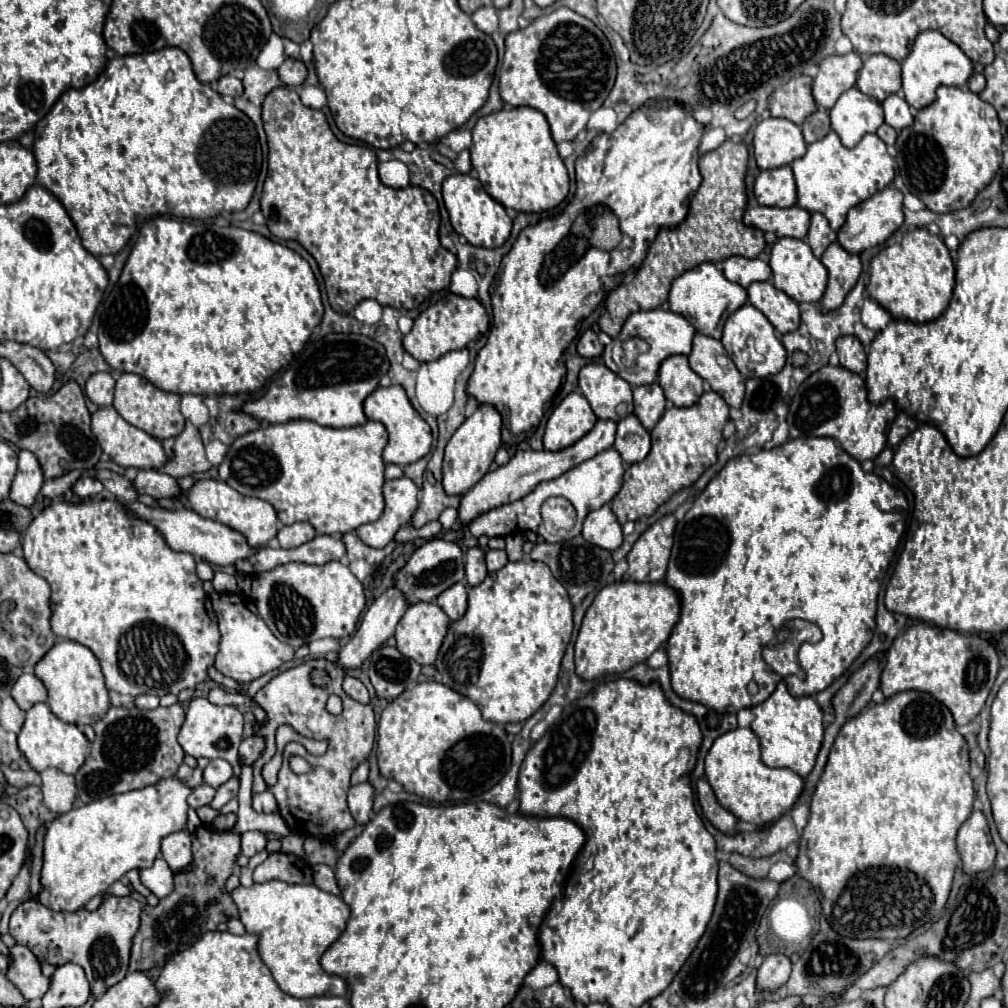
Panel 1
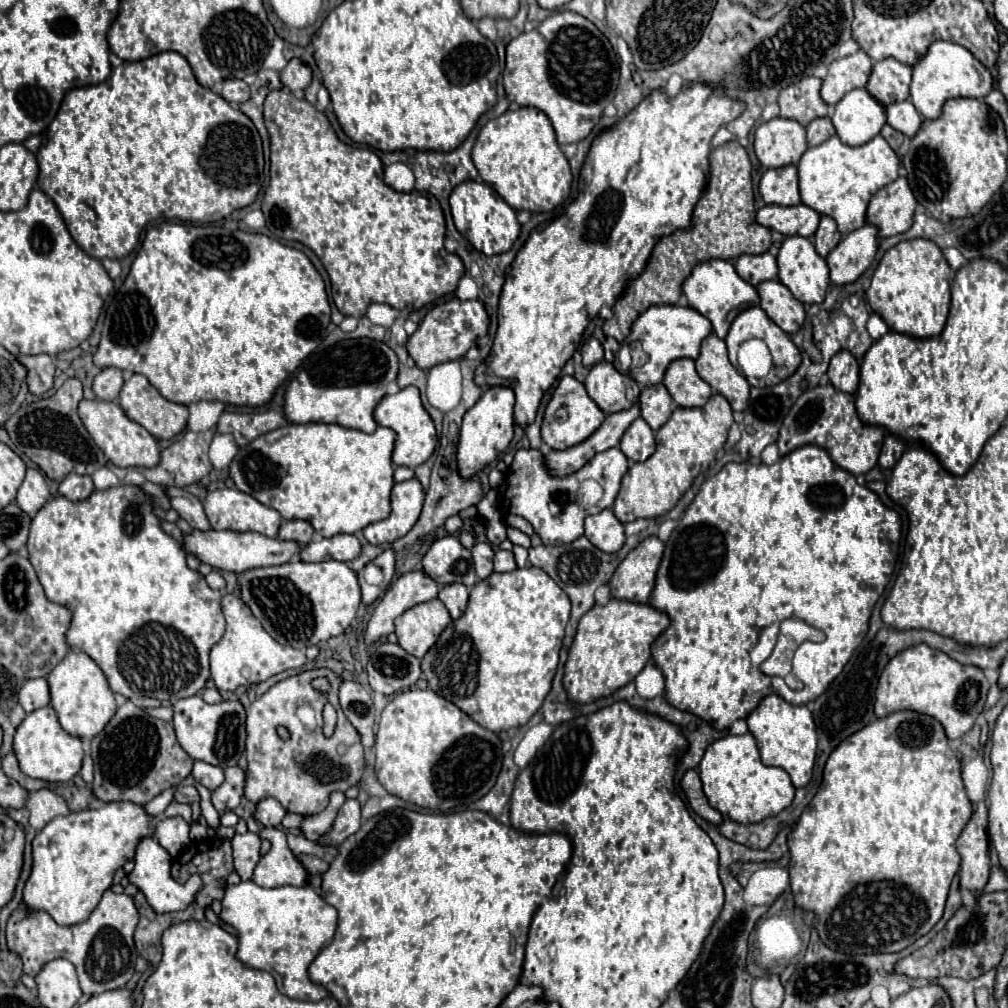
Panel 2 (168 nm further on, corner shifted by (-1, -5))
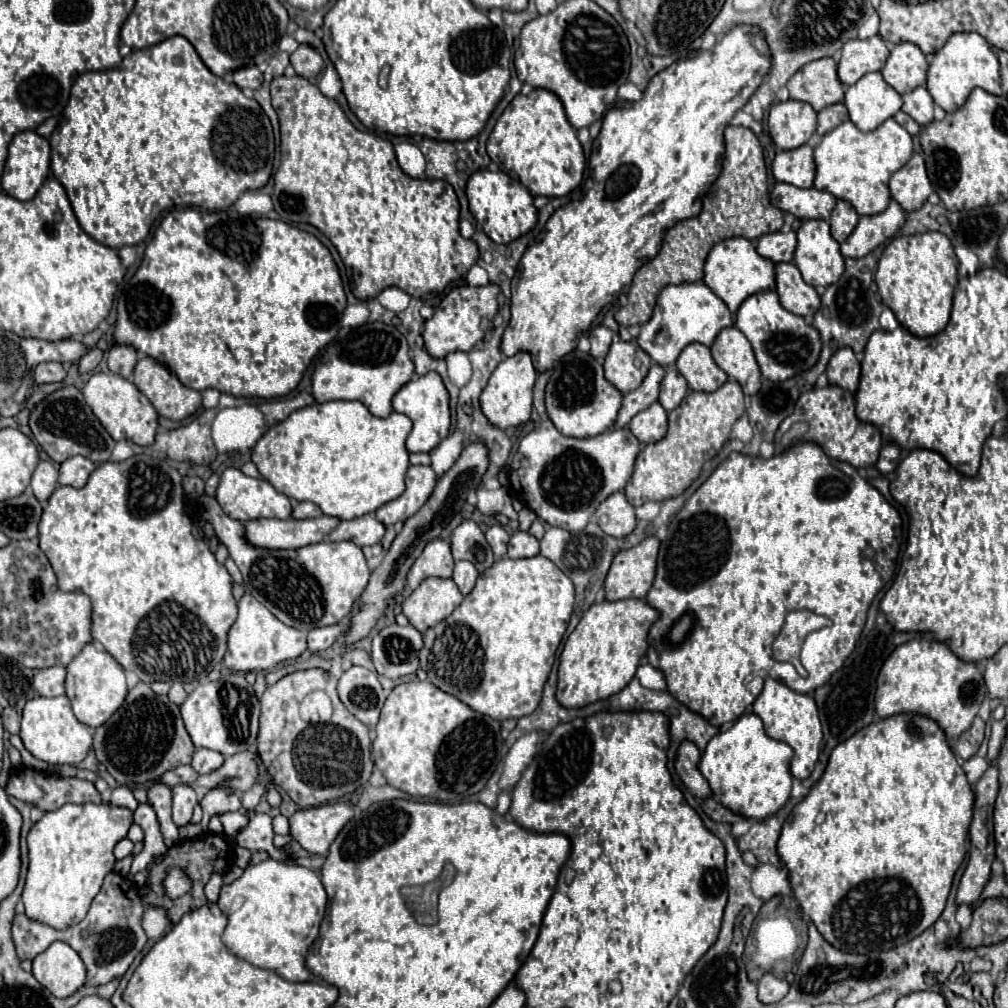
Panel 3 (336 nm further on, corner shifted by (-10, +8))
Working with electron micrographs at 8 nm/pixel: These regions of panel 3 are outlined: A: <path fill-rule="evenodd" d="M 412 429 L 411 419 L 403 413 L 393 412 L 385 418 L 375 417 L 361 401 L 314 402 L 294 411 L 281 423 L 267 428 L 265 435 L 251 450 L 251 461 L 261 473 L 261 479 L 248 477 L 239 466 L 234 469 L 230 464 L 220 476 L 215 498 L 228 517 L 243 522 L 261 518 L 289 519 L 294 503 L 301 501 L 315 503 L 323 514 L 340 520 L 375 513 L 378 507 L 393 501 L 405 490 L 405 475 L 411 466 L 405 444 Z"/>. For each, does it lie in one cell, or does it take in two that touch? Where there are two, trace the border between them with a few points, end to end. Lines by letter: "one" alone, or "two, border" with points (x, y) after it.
A: two, border (262, 478), (266, 479), (279, 492), (286, 494), (294, 502)

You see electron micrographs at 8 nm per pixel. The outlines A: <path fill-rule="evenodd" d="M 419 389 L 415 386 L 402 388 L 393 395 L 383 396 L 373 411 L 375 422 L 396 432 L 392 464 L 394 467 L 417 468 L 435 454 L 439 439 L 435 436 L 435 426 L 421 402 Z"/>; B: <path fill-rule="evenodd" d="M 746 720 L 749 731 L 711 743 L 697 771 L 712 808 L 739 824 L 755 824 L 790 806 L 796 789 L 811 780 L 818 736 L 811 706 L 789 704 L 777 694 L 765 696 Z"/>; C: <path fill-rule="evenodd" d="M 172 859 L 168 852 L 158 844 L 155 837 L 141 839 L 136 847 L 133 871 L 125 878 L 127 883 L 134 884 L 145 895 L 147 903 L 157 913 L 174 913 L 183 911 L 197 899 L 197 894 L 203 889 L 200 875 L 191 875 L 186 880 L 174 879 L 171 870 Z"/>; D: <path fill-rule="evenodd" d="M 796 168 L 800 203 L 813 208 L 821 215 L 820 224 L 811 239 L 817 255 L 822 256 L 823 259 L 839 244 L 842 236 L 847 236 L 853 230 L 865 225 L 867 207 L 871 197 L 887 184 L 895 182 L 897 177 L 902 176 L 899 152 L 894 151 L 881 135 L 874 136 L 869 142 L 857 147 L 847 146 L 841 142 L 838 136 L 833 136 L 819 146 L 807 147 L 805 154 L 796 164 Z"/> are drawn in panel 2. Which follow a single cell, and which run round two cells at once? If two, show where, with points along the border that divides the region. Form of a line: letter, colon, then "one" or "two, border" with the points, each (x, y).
A: one
B: two, border (748, 731), (755, 741), (760, 761), (764, 765), (780, 767), (788, 775), (795, 789)
C: one
D: two, border (821, 215), (828, 215), (842, 235)

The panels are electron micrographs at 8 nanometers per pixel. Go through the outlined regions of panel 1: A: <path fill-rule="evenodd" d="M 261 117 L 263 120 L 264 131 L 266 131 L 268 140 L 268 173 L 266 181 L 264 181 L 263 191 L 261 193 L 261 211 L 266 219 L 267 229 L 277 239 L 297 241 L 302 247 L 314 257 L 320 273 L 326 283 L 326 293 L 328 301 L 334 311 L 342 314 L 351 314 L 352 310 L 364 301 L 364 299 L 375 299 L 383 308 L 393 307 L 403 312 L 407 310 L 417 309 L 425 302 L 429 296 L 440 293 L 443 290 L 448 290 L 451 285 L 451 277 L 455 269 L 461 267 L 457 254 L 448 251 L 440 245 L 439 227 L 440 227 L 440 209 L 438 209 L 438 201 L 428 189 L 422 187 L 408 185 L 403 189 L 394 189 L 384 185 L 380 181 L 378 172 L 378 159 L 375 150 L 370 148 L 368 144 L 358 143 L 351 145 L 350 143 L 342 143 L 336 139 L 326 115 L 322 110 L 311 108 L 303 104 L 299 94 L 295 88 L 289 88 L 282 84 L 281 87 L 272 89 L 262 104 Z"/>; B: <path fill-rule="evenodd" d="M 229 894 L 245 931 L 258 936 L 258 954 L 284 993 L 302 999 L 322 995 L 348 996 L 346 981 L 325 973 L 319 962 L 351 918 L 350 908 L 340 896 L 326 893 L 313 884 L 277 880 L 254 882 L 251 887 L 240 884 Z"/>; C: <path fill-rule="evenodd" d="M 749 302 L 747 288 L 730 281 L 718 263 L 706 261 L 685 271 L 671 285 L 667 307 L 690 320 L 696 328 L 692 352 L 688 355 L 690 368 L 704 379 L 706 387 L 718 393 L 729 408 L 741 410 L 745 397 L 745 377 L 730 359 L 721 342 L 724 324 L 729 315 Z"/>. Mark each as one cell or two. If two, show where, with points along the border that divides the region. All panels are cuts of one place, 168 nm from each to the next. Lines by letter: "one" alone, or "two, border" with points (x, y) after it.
A: one
B: one
C: two, border (696, 332), (707, 334), (720, 340)

